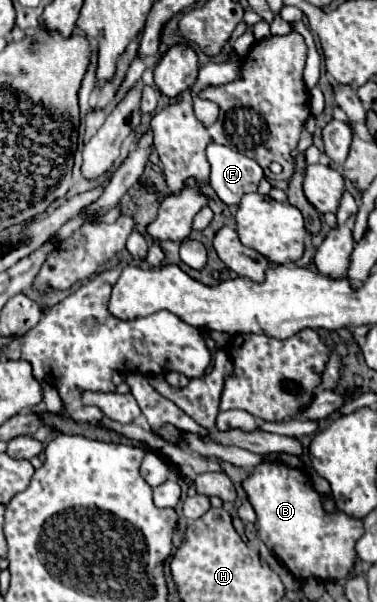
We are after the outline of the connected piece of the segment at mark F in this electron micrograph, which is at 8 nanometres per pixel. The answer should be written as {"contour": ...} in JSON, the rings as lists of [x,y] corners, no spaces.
{"contour":[[[210,144],[206,148],[206,156],[208,156],[210,168],[212,168],[212,172],[210,172],[210,186],[214,188],[214,192],[218,194],[218,198],[226,206],[236,206],[246,192],[256,192],[258,182],[264,178],[262,168],[258,166],[258,162],[254,162],[252,158],[246,158],[244,154],[234,152],[234,150],[226,148],[226,146]]]}

